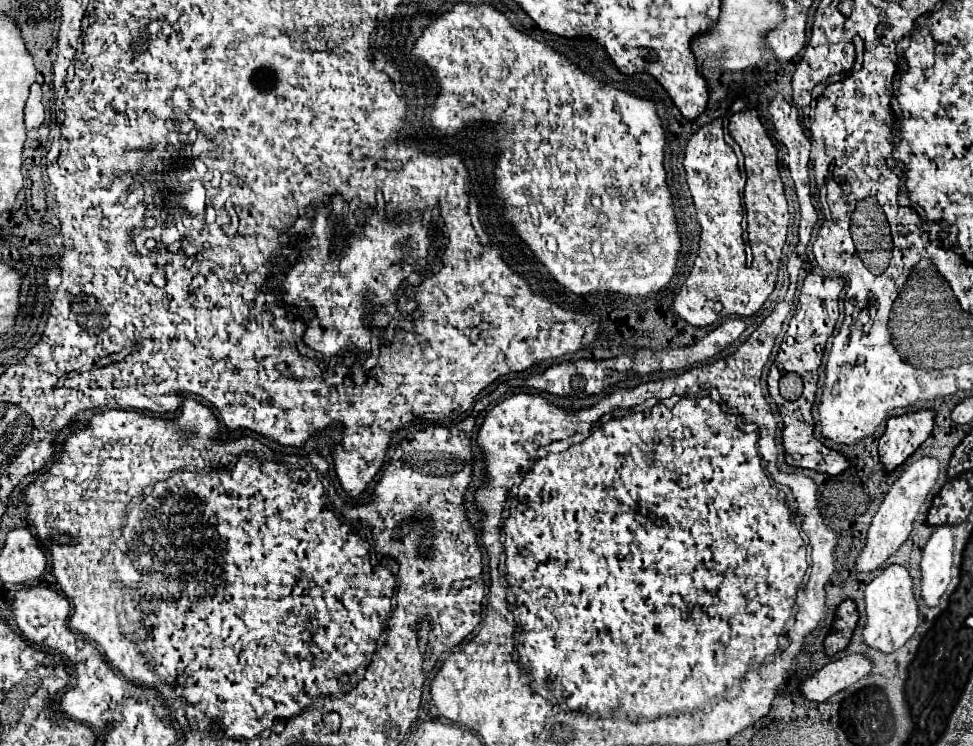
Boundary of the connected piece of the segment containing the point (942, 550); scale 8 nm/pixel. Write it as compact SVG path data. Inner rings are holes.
M953 526L935 528L921 558L921 598L929 608L939 604L951 580L951 554Z

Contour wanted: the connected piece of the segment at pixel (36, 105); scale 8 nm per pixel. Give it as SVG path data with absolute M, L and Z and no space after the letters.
M35 82L31 86L31 94L29 94L29 100L25 106L25 128L27 130L39 128L43 124L43 120L45 120L45 110L41 104L41 86Z

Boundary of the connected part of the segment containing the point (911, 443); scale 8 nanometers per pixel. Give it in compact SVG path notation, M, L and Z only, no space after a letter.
M931 410L909 412L887 420L887 430L879 438L879 460L885 472L901 466L931 434L935 414Z

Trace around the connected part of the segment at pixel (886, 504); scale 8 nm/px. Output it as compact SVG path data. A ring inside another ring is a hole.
M921 458L903 470L903 474L891 486L889 494L885 496L883 504L879 506L879 512L875 514L875 518L867 530L867 542L855 560L855 568L859 574L877 570L907 540L907 536L911 534L913 520L915 520L921 504L925 502L931 486L935 484L937 474L939 474L939 462L935 458Z

